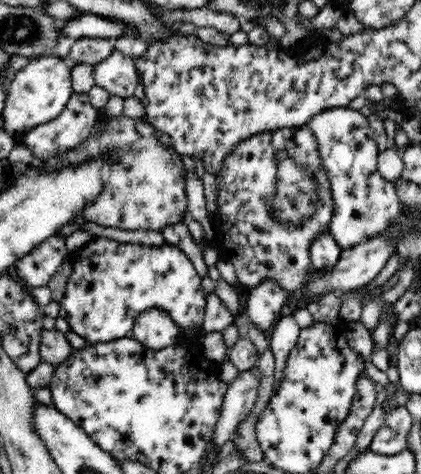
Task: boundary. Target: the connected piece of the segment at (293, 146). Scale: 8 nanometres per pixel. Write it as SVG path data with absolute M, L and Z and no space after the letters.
M304 126L300 129L264 132L243 141L224 162L223 170L217 177L217 186L220 207L214 228L220 232L226 244L224 257L237 269L239 286L245 290L256 287L262 279L273 279L288 294L300 289L312 267L308 247L320 231L328 232L333 208L328 178L320 166L318 142L312 130Z

